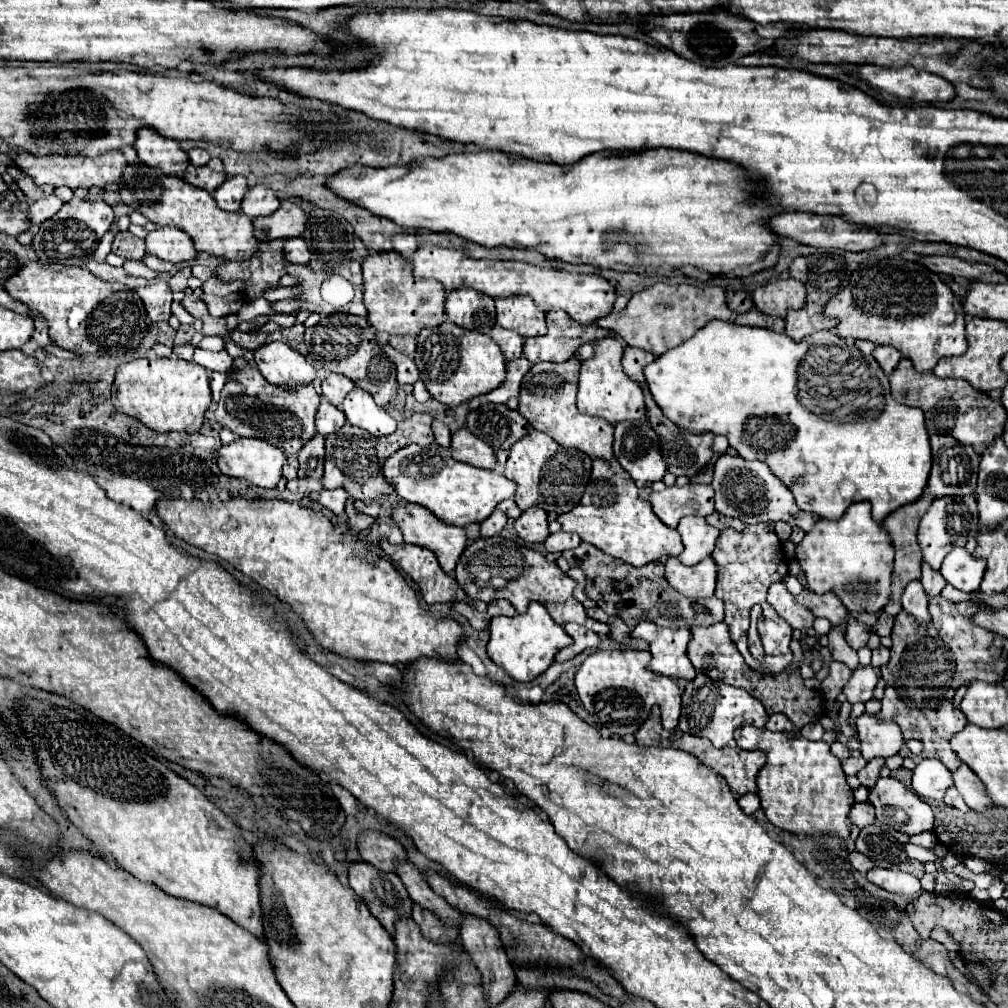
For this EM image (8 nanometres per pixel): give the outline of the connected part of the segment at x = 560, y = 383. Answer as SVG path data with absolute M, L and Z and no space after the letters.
M570 358L568 362L538 362L530 368L530 372L522 380L520 388L520 408L518 412L530 422L534 430L542 430L552 436L564 448L576 448L592 458L612 458L612 440L614 426L602 418L584 416L576 408L576 386L578 386L578 370L580 360Z

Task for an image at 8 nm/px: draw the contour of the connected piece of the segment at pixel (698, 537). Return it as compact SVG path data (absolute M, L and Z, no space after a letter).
M700 516L682 518L676 530L680 532L684 542L684 552L678 556L678 560L686 566L694 566L706 556L710 556L720 536L720 532L710 524L706 524L706 520Z

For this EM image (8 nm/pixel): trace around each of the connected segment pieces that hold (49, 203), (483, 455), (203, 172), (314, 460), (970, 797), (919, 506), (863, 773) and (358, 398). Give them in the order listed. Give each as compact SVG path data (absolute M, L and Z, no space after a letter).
M48 196L48 198L40 198L38 202L34 202L28 210L28 216L30 216L30 222L32 224L42 224L44 220L52 218L60 208L62 208L62 200L58 196Z
M460 428L456 434L452 434L450 452L454 460L470 464L470 466L478 466L486 470L494 470L496 466L494 450L486 442L470 434L466 428Z
M202 166L202 168L188 168L186 172L184 172L184 180L188 182L188 184L192 184L192 186L198 186L198 188L202 188L202 190L206 190L206 192L214 192L224 180L226 180L226 174L224 172L214 172L214 170L210 170L208 166Z
M316 434L314 440L308 440L300 454L298 454L300 468L306 472L310 478L320 478L324 472L324 436Z
M962 764L958 772L952 772L952 778L954 778L956 790L960 792L960 796L972 810L986 812L988 808L994 806L990 796L986 796L986 786L978 780L978 776L966 764Z
M924 492L916 502L894 510L882 524L888 530L896 548L894 572L892 572L892 600L898 602L906 584L920 578L922 554L916 542L916 532L922 516L928 512L934 496Z
M874 758L874 760L870 760L868 764L866 764L866 768L862 768L856 776L858 776L858 780L860 780L860 784L862 786L866 786L866 788L872 788L874 784L876 784L876 780L878 780L878 776L880 776L880 768L884 766L884 758Z
M354 388L342 402L342 412L346 414L348 422L368 430L374 436L386 436L396 430L396 420L392 414L374 404L372 396L362 390Z

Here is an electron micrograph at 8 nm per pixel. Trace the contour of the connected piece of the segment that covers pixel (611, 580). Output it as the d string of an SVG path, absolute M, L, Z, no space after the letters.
M582 542L578 548L562 552L572 568L582 568L586 574L586 596L592 598L608 616L620 616L630 628L642 620L650 620L666 628L692 628L710 626L724 620L724 604L716 596L712 598L686 598L678 594L664 578L664 564L650 562L640 568L616 560L598 548Z

